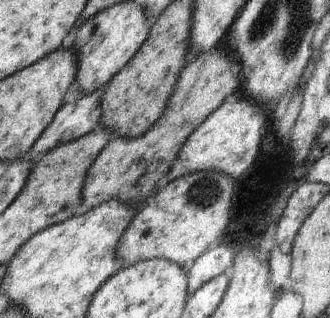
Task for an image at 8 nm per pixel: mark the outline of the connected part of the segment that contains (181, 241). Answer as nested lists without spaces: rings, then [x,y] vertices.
[[[215,171],[191,173],[164,183],[146,200],[146,205],[131,219],[116,248],[121,269],[138,262],[163,259],[186,269],[204,252],[211,242],[218,242],[229,223],[233,179]]]

